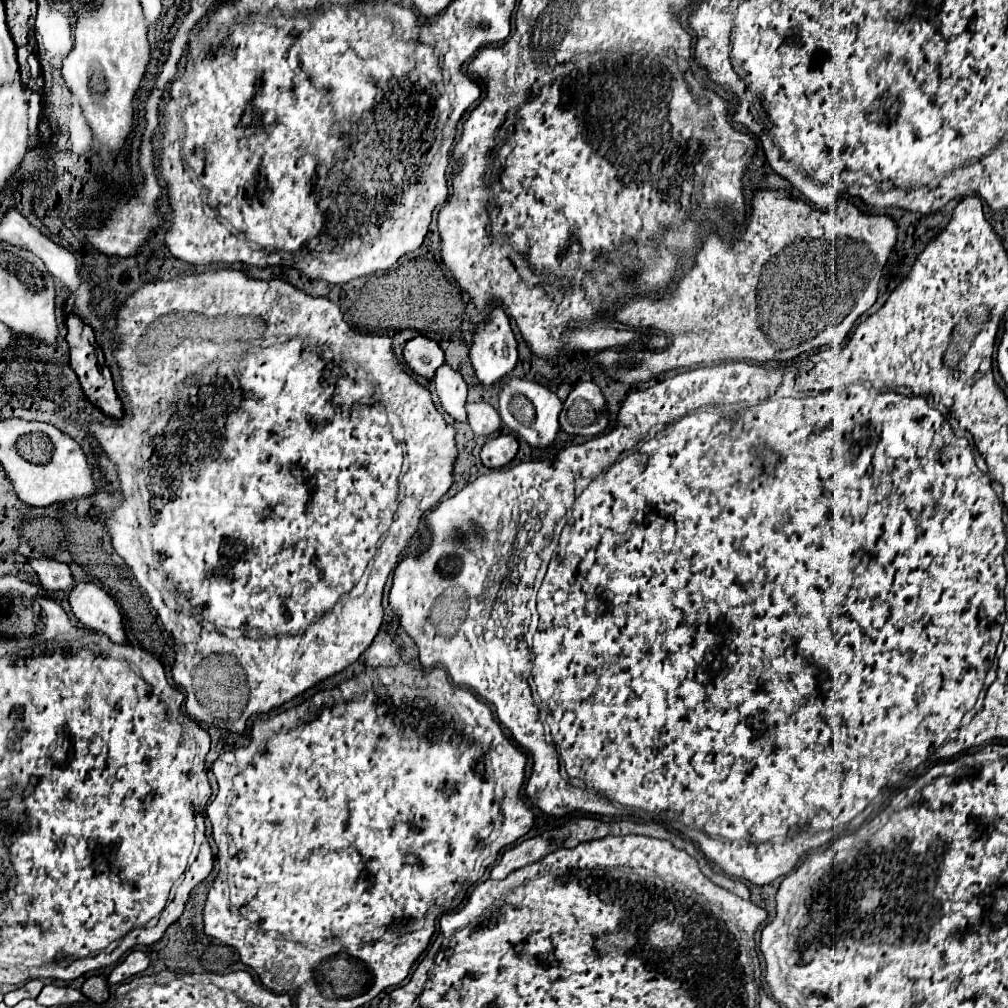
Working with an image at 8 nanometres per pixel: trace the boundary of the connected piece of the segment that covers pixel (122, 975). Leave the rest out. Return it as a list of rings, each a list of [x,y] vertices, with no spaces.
[[[129,952],[109,974],[109,984],[121,984],[147,970],[149,956],[145,952]]]

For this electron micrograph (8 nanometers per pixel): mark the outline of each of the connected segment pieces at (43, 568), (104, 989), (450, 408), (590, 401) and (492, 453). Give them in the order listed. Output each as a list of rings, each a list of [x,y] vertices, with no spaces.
[[[27,558],[27,562],[39,576],[39,584],[45,590],[71,590],[73,578],[67,564],[51,558]]]
[[[91,976],[85,980],[81,992],[93,1002],[105,1002],[109,998],[109,986],[105,976]]]
[[[441,364],[435,372],[435,392],[439,396],[439,402],[443,406],[443,410],[459,422],[467,420],[465,414],[465,398],[467,398],[467,384],[463,380],[463,376],[453,370],[447,364]]]
[[[579,382],[563,402],[559,424],[571,436],[597,436],[603,432],[609,424],[609,414],[599,386]]]
[[[499,434],[489,438],[481,448],[481,462],[487,468],[501,468],[517,454],[517,438],[513,434]]]

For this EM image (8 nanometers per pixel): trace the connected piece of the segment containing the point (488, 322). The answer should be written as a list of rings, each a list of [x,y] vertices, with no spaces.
[[[497,306],[491,310],[489,318],[485,318],[473,332],[473,344],[469,350],[469,358],[475,370],[475,376],[479,378],[479,382],[483,386],[491,386],[495,382],[499,382],[503,376],[507,376],[515,364],[517,364],[517,340],[511,332],[509,326],[509,318],[507,314]]]

